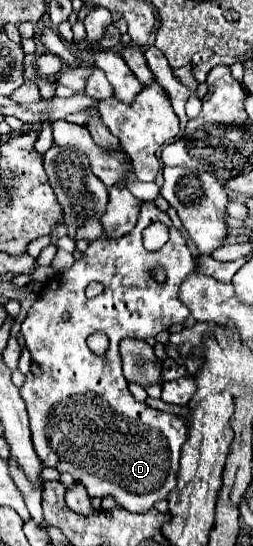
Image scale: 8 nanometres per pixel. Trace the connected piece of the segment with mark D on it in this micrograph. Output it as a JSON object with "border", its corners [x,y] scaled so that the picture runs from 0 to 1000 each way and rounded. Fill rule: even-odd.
{"border":[[[565,370],[534,418],[502,432],[455,440],[360,443],[328,469],[296,476],[296,484],[273,495],[209,505],[162,527],[154,546],[130,553],[130,560],[107,571],[107,582],[83,593],[99,637],[123,645],[130,663],[146,663],[170,678],[162,689],[107,685],[107,696],[83,707],[83,725],[107,740],[130,817],[146,835],[178,853],[209,853],[233,864],[273,864],[304,883],[328,883],[352,908],[439,908],[478,930],[534,941],[589,938],[613,919],[652,916],[668,901],[692,894],[715,817],[747,799],[747,780],[723,762],[628,755],[581,740],[542,736],[518,725],[502,696],[478,681],[470,626],[502,615],[581,623],[589,615],[621,615],[628,608],[668,604],[684,593],[723,593],[755,579],[755,571],[708,549],[708,516],[723,516],[771,491],[779,480],[755,469],[715,425],[676,410],[668,396],[636,388],[605,370]],[[605,407],[644,407],[668,418],[668,443],[621,462],[573,458],[557,432],[565,421]],[[621,484],[660,495],[660,513],[644,520],[613,516],[589,505],[589,498]],[[368,513],[399,516],[415,531],[375,546],[344,546],[336,527]],[[249,571],[281,575],[273,590],[249,586]],[[368,608],[407,608],[431,619],[423,652],[375,652],[344,637],[336,623]]]}

